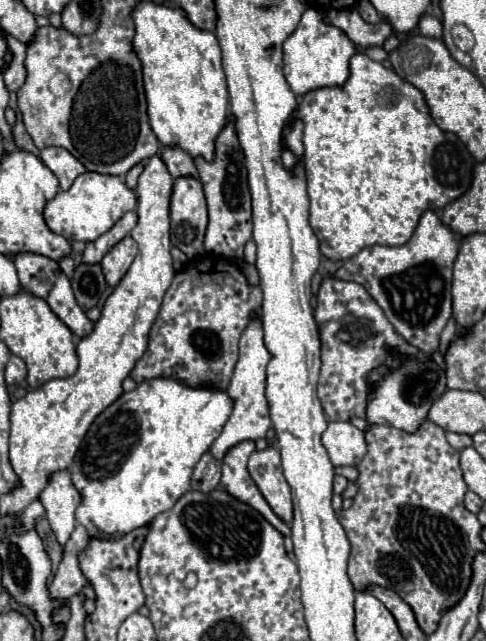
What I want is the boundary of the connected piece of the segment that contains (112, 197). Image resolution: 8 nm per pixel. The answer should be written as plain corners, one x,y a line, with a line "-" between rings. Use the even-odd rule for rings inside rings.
83,173
67,191
59,191
45,205
45,223
47,227
63,235
69,241
95,241
99,235
107,233
127,211
133,211
137,205
135,193
115,175
101,173

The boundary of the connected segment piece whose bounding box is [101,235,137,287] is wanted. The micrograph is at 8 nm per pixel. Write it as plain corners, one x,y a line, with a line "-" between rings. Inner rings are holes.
127,235
101,259
103,275
111,287
115,287
121,281
121,277
131,267
135,255
137,255
137,243

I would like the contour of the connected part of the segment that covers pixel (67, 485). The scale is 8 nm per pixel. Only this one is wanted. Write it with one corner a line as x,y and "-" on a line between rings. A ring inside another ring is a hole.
69,471
51,473
45,489
39,493
39,501
47,511
47,519
57,535
57,541
61,545
67,543
75,527
75,509
81,503
81,495
73,487

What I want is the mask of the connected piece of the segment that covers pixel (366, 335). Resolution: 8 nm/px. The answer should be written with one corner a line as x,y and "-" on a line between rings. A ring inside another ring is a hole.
325,277
321,281
317,293
317,309
315,321
321,327
321,379
317,387
319,401
325,409
327,419
343,419
365,417
367,407
367,391
369,385
365,381
367,371
377,365
389,365
391,369
399,367
399,359
385,351
385,345
397,347
401,353
413,355
417,359
429,359
421,351
415,351
393,327
387,323
381,307
371,299
367,289
353,281
343,281
337,277

